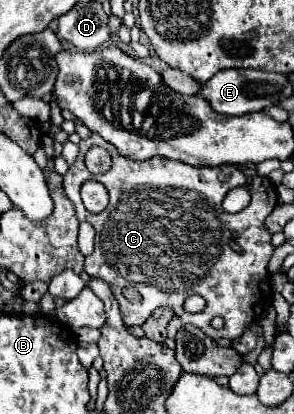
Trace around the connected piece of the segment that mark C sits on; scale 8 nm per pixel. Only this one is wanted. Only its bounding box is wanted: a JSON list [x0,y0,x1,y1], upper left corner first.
[63,133,277,341]

